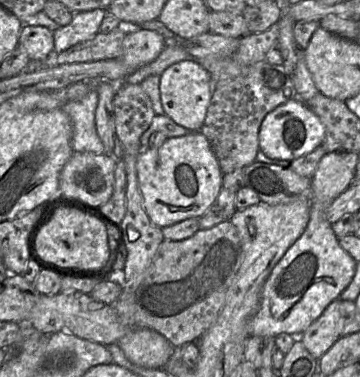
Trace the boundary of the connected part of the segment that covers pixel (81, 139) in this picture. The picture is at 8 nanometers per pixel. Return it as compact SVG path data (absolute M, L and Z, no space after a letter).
M91 89L84 97L65 103L63 111L72 124L71 147L74 152L104 154L104 145L96 131L95 112L98 104L96 89Z

